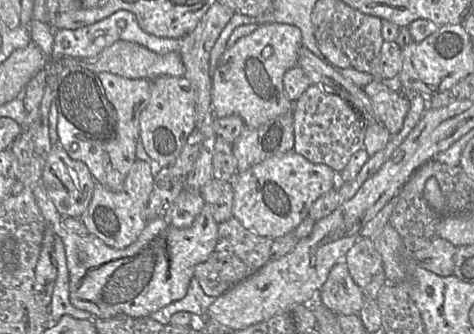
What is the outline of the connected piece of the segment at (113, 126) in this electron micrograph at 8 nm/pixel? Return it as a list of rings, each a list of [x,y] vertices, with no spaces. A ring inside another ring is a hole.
[[[66,66],[55,78],[59,143],[70,158],[87,165],[95,183],[120,190],[137,160],[139,118],[150,97],[151,81],[92,72],[81,66]]]

